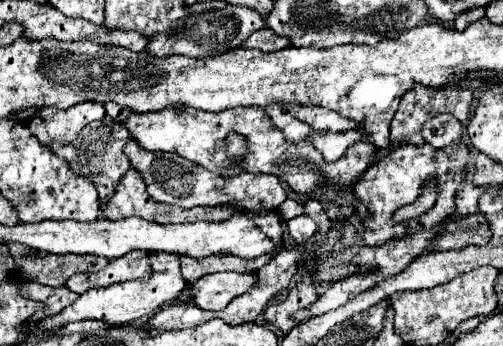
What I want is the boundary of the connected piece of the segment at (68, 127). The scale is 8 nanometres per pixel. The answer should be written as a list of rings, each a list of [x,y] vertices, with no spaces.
[[[95,102],[75,104],[67,110],[59,110],[59,108],[43,108],[43,110],[57,110],[57,112],[49,114],[47,118],[35,116],[35,120],[31,120],[29,124],[29,130],[47,148],[53,142],[69,144],[87,124],[91,124],[93,120],[101,120],[105,116],[103,104],[95,104]]]

